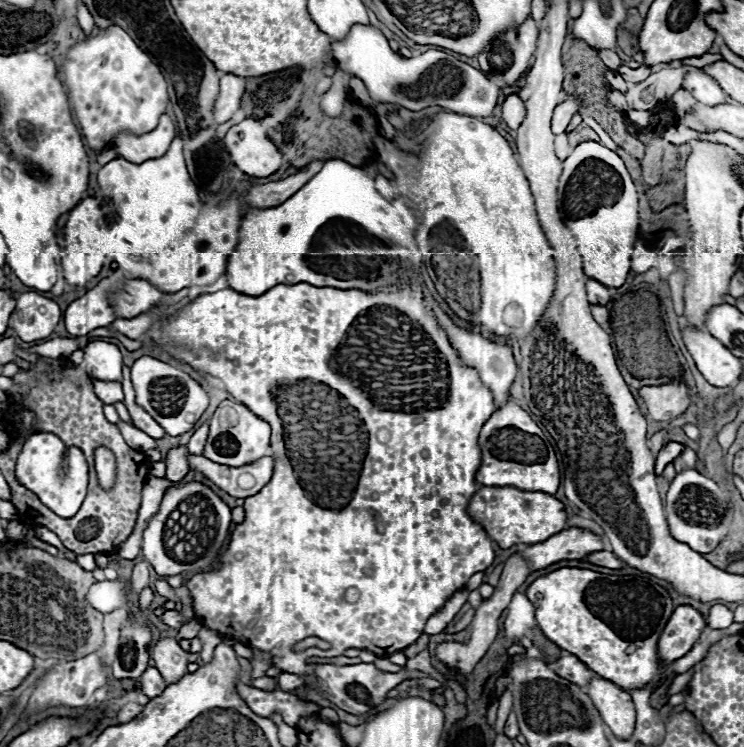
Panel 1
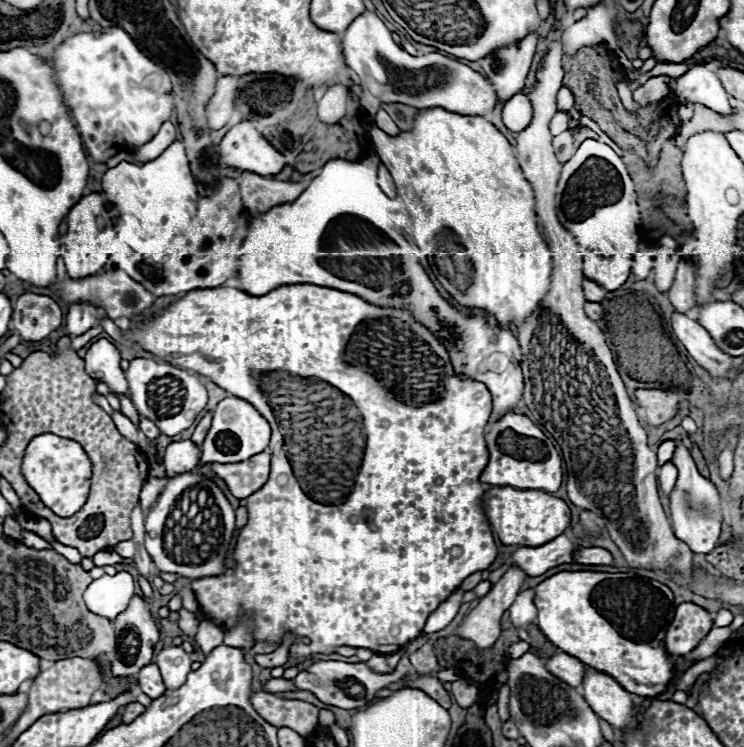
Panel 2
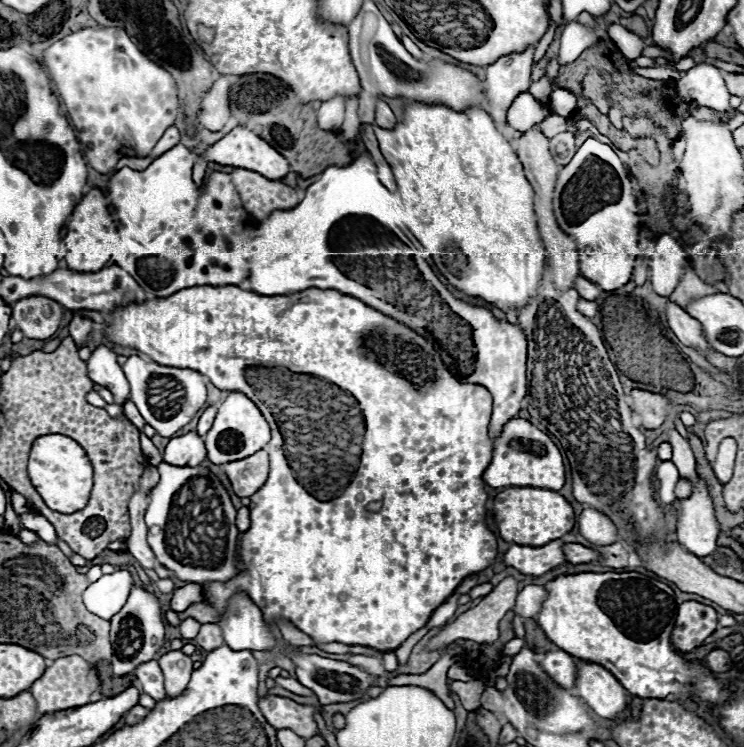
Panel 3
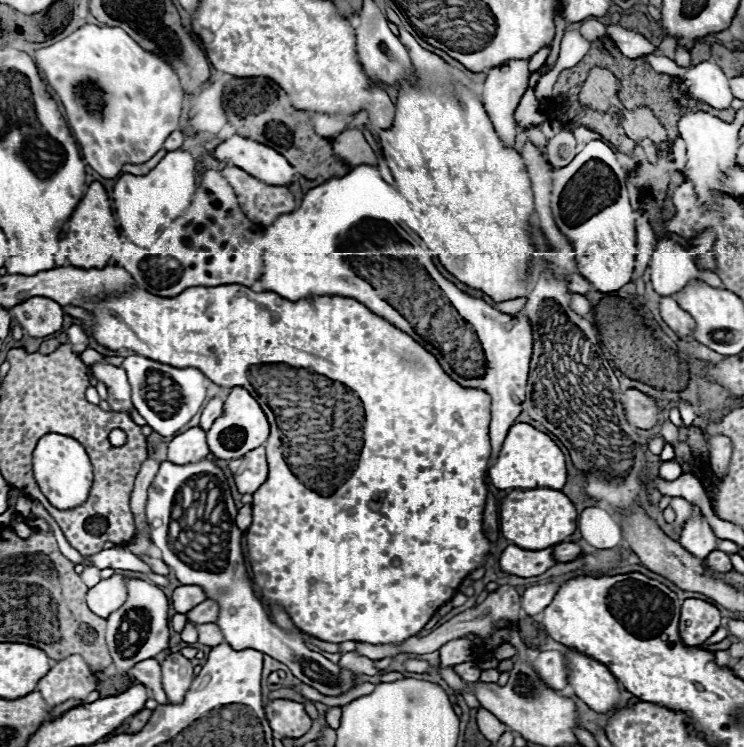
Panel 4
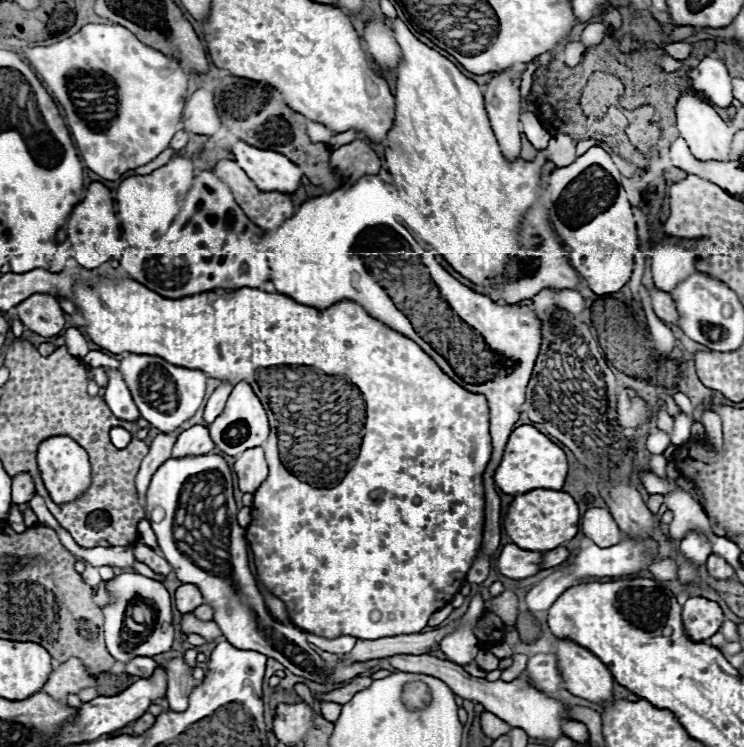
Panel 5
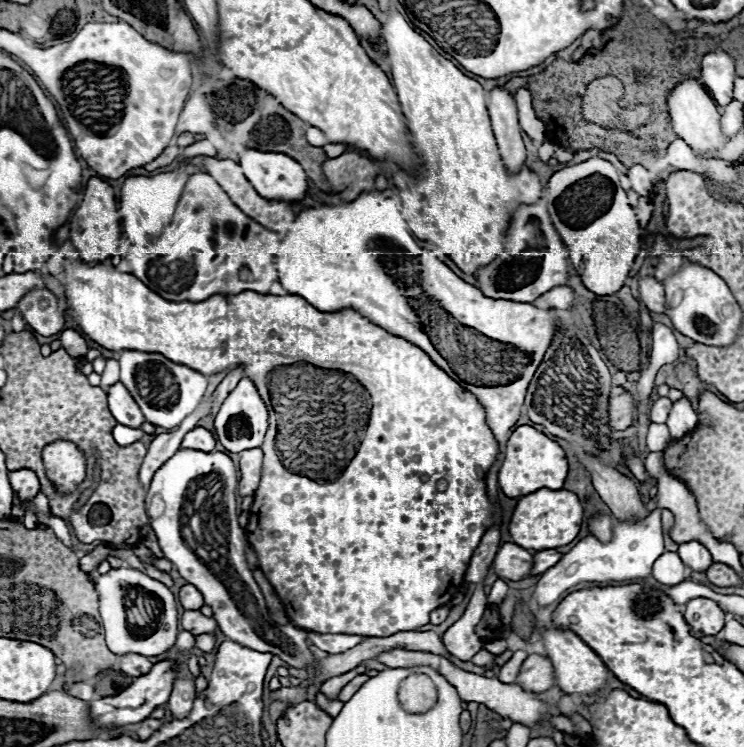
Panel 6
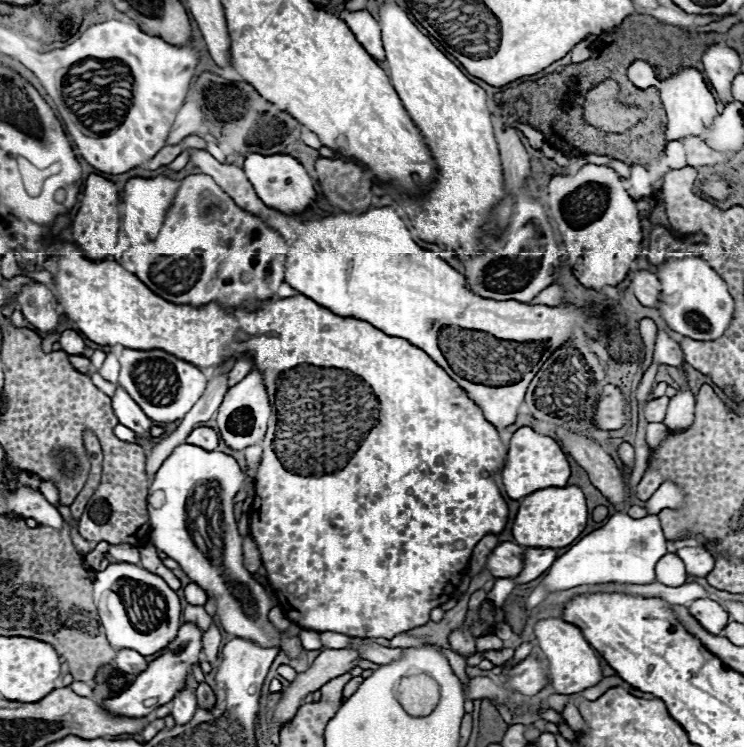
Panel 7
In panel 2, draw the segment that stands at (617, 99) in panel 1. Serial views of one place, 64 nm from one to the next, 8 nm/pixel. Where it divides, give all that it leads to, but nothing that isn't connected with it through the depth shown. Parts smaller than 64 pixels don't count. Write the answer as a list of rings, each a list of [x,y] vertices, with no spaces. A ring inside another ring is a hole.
[[[656,76],[656,78],[646,80],[638,90],[634,90],[632,98],[640,106],[646,106],[646,104],[662,100],[668,94],[668,90],[674,90],[674,86],[676,86],[676,80],[672,80],[668,76]]]

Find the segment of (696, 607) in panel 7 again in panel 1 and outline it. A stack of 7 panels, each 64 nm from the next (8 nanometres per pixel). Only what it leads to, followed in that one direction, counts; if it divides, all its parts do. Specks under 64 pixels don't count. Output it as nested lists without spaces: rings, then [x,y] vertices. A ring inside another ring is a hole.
[[[688,604],[678,606],[660,636],[658,642],[660,660],[664,664],[670,664],[682,658],[686,652],[692,650],[704,628],[706,628],[706,618],[696,608]]]

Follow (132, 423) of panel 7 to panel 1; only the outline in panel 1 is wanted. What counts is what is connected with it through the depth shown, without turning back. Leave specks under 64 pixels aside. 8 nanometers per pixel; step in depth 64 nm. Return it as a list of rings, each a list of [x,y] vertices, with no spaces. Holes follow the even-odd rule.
[[[96,340],[84,348],[84,366],[90,378],[122,384],[122,354],[118,346]]]

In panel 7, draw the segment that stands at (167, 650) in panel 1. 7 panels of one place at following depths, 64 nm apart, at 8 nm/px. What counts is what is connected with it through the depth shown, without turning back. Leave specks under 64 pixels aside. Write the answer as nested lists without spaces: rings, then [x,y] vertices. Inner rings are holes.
[[[184,688],[182,692],[178,692],[172,700],[172,718],[176,720],[178,726],[184,726],[192,720],[192,716],[196,714],[198,704],[196,704],[196,696],[194,692],[190,692],[188,688]]]

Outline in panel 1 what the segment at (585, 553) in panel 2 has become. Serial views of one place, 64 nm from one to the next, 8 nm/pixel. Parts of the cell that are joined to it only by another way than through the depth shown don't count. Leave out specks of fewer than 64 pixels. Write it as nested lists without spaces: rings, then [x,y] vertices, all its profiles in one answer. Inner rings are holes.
[[[598,550],[598,552],[590,552],[584,562],[590,562],[590,564],[596,564],[596,566],[604,566],[604,568],[622,568],[622,562],[608,550]]]

